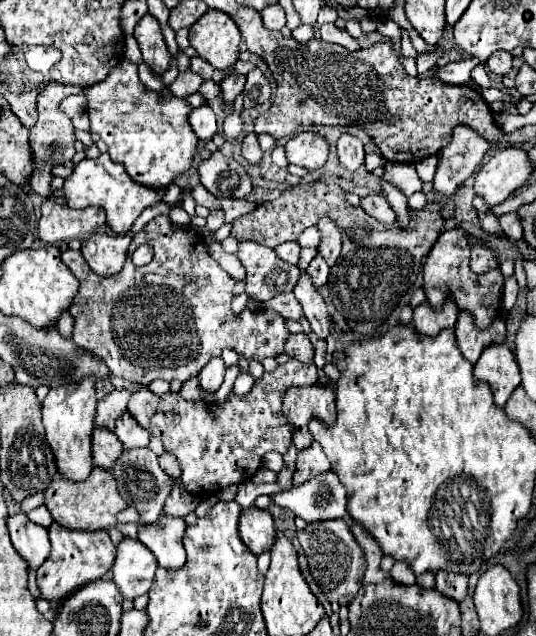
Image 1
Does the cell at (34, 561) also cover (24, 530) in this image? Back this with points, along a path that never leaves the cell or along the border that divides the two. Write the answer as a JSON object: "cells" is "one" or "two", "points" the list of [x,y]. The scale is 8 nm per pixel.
{"cells":"one","points":[[25,546]]}

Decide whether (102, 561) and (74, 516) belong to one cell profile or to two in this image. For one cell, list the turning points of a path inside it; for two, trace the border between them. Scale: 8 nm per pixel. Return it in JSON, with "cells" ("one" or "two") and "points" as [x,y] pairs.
{"cells":"two","points":[[53,521],[60,524],[60,526],[64,526],[64,528],[69,528],[70,530],[108,531]]}

